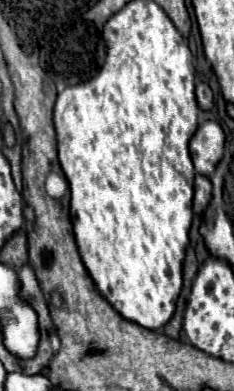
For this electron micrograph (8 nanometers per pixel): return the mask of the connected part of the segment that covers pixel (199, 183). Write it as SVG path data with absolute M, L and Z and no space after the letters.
M196 176L194 180L194 212L202 214L212 200L212 182L206 176Z

